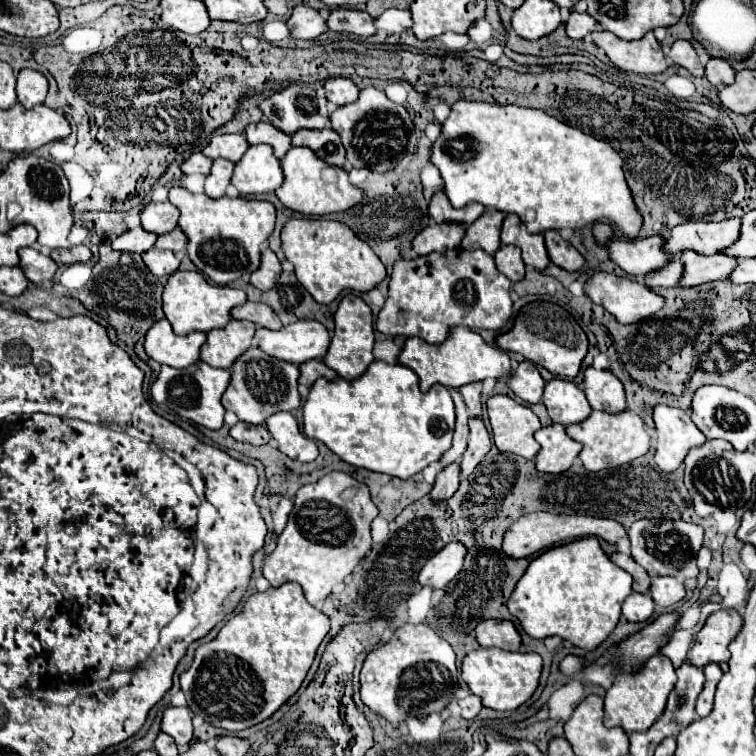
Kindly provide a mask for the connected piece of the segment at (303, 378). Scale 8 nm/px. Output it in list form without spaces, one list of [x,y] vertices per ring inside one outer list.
[[[311,360],[299,366],[301,376],[299,376],[299,384],[311,388],[313,382],[322,377],[323,374],[334,374],[334,380],[338,377],[337,373],[327,367],[322,361]]]

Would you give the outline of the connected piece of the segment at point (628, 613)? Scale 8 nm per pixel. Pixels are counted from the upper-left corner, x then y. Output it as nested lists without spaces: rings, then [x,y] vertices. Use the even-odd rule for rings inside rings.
[[[633,592],[625,602],[623,602],[623,616],[629,620],[629,622],[647,622],[653,614],[653,600],[651,596],[647,594],[639,594],[639,592]]]

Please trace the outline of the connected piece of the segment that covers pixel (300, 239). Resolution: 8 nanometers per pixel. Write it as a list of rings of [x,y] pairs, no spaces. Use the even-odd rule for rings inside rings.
[[[299,218],[299,220],[287,220],[281,230],[281,242],[285,258],[293,264],[297,280],[305,286],[305,290],[319,302],[319,304],[331,304],[341,292],[367,292],[375,288],[385,278],[385,266],[379,262],[379,258],[373,254],[371,246],[355,236],[353,230],[349,230],[347,224],[335,222],[335,220],[313,220],[313,218]]]

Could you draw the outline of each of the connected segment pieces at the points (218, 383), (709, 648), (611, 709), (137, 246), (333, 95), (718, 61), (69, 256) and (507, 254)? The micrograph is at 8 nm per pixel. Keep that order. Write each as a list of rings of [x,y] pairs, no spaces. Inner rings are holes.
[[[197,362],[197,366],[189,366],[187,370],[177,370],[171,366],[161,366],[159,378],[151,386],[151,396],[157,404],[167,404],[175,414],[189,418],[209,430],[219,430],[223,426],[225,408],[221,404],[223,390],[227,390],[231,382],[229,370],[211,368],[205,362]]]
[[[737,610],[713,612],[705,620],[703,628],[697,632],[689,660],[699,668],[709,662],[729,660],[729,642],[735,640],[741,628],[743,628],[743,618]]]
[[[659,652],[645,662],[639,674],[615,678],[613,686],[607,690],[605,696],[605,724],[609,728],[621,726],[627,734],[647,730],[663,714],[667,696],[673,686],[675,686],[675,668],[671,660]]]
[[[137,226],[137,228],[133,228],[133,230],[127,230],[125,234],[121,234],[119,238],[115,238],[113,240],[113,250],[119,250],[119,252],[139,252],[139,254],[143,254],[143,252],[147,252],[149,248],[153,248],[155,246],[155,240],[157,240],[159,236],[157,234],[153,234],[153,232],[147,232],[147,230],[143,230],[141,226]]]
[[[329,78],[325,82],[325,96],[331,106],[345,106],[359,98],[359,88],[351,78]]]
[[[711,58],[705,66],[705,76],[715,88],[723,88],[735,78],[735,70],[723,58]]]
[[[73,246],[69,250],[53,250],[51,258],[57,264],[77,264],[77,262],[89,262],[91,260],[91,250],[87,246]]]
[[[501,246],[495,254],[497,268],[511,280],[519,282],[525,278],[525,264],[521,258],[521,250],[517,246]]]

